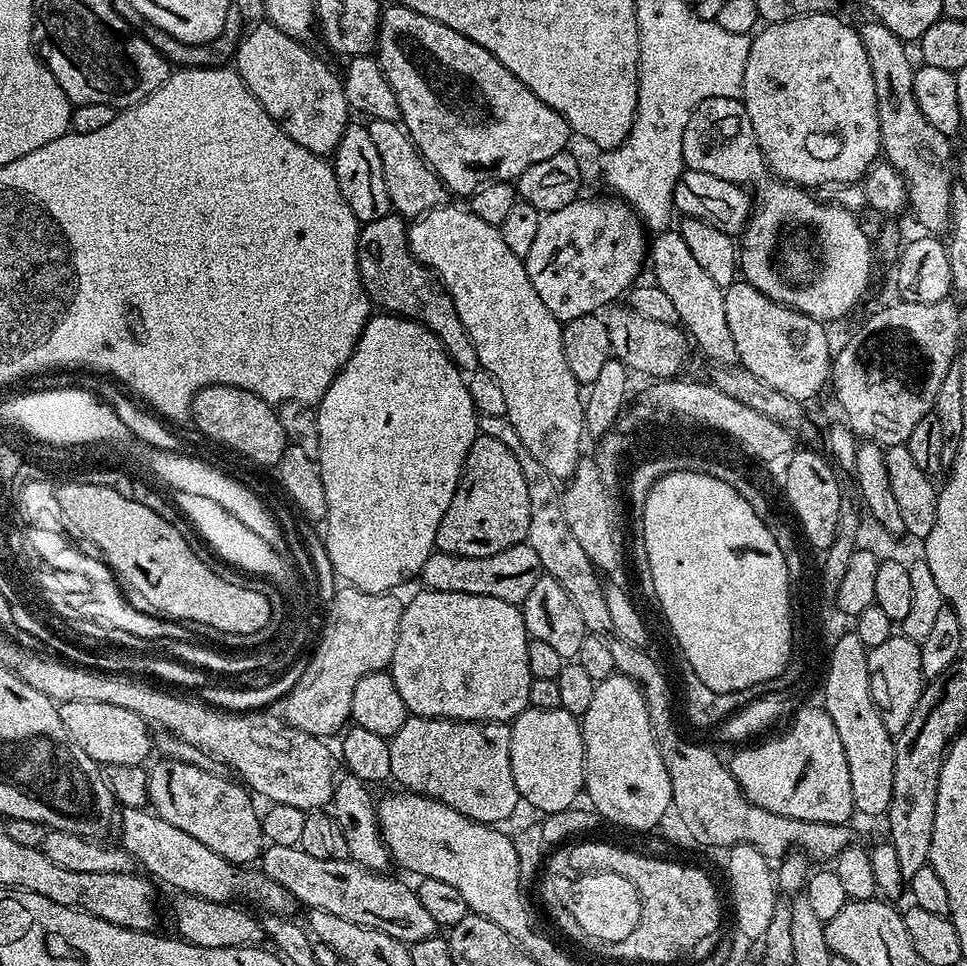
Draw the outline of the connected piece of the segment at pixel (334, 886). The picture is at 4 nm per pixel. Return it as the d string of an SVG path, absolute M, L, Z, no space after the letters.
M268 844L262 853L262 871L278 886L282 886L297 905L305 904L305 909L326 910L346 918L346 922L358 922L358 926L370 926L398 938L406 945L422 942L422 938L437 935L438 926L430 913L418 902L415 891L407 888L400 880L389 874L372 872L349 858L346 860L323 860L313 858L297 846Z

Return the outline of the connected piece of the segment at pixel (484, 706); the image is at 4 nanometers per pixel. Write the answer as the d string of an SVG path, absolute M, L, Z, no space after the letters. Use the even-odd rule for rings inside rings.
M420 590L412 601L403 605L398 626L398 638L394 642L394 658L390 671L394 678L394 686L398 686L398 694L402 694L402 702L407 706L409 713L414 716L425 716L435 720L474 720L477 722L511 722L523 714L529 707L530 682L530 654L528 641L530 637L526 630L524 613L519 607L510 602L502 602L502 598L486 598L478 594L454 594L442 590Z

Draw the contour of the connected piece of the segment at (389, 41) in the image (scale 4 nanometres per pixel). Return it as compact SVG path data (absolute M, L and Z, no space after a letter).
M395 2L389 3L389 8L387 5L380 14L380 29L376 35L374 55L380 62L380 69L386 74L386 82L390 82L390 90L394 90L394 98L398 98L398 110L404 131L412 139L425 162L438 174L438 178L444 183L444 187L449 193L457 192L458 195L468 198L481 186L491 184L494 180L515 181L528 167L543 162L546 158L553 158L554 155L558 155L569 147L567 144L570 129L566 118L562 118L562 114L558 114L558 110L546 106L546 102L542 102L542 98L538 98L538 94L534 94L534 90L530 90L530 86L518 82L518 78L514 74L510 74L510 70L506 70L506 66L502 66L502 62L498 62L498 58L494 58L494 54L490 54L490 50L478 46L478 42L450 30L450 26L446 26L434 18L426 18L414 10L398 6Z

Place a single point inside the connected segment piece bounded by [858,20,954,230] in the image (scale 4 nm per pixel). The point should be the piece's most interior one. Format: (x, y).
(922, 154)

